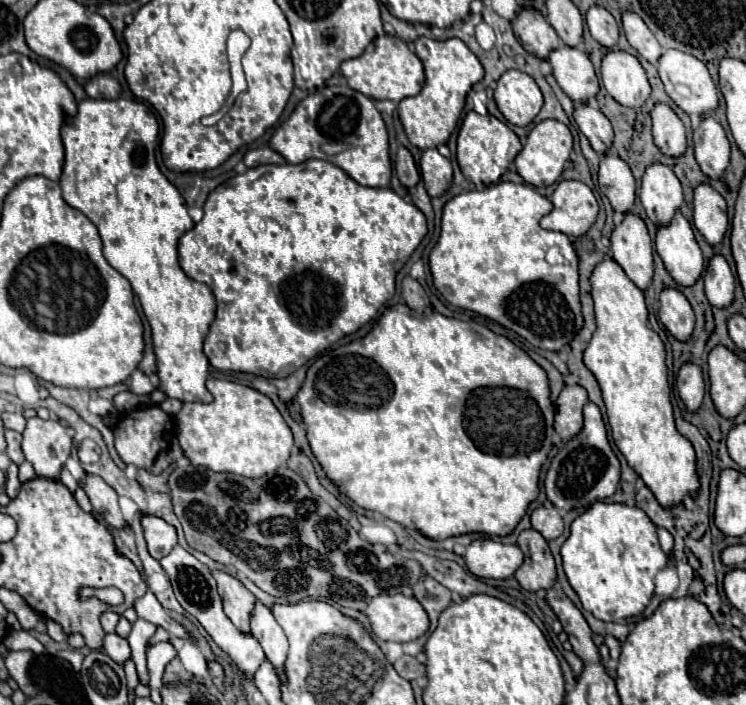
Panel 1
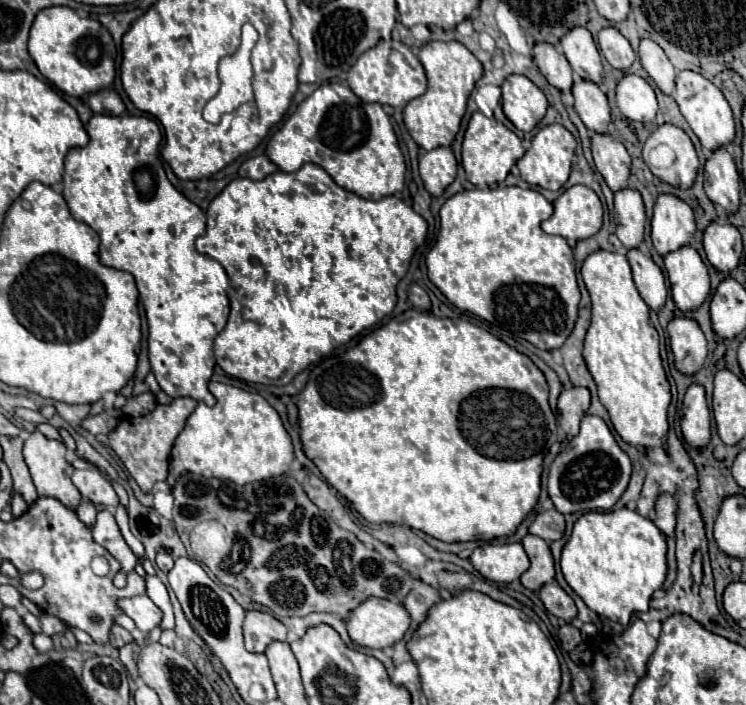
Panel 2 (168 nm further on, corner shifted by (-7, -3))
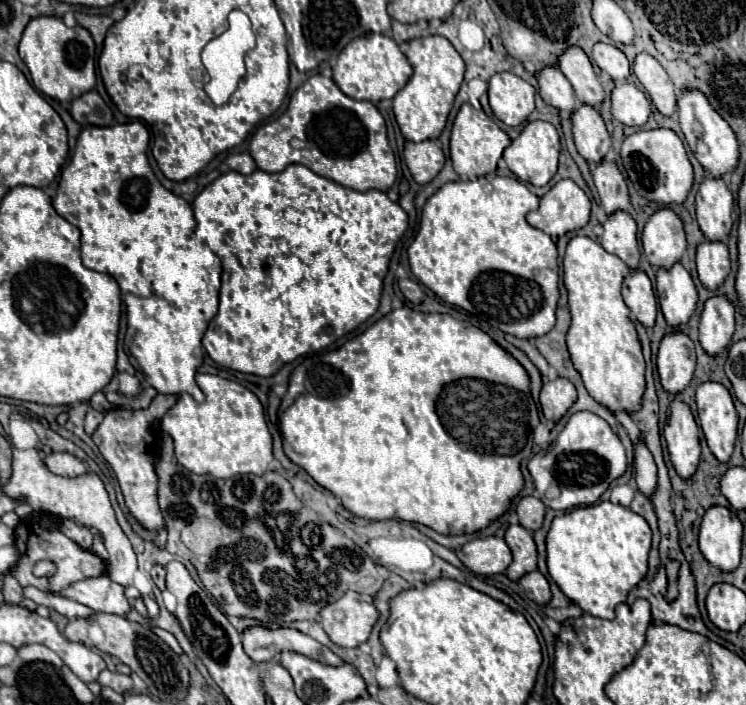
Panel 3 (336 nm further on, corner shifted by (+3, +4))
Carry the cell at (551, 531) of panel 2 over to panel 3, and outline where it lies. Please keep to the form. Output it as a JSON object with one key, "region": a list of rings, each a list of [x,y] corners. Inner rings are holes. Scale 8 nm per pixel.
{"region":[[[524,496],[518,504],[516,504],[516,514],[518,514],[518,520],[520,524],[530,530],[530,532],[536,532],[542,522],[544,522],[544,512],[546,512],[546,506],[542,504],[540,498],[536,496]]]}

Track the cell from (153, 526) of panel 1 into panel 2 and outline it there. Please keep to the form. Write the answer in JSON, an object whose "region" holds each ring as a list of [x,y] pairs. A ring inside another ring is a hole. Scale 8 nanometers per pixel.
{"region":[[[160,549],[160,551],[156,553],[156,565],[158,565],[158,569],[162,569],[164,573],[170,571],[170,567],[174,565],[174,557],[170,555],[168,549]]]}

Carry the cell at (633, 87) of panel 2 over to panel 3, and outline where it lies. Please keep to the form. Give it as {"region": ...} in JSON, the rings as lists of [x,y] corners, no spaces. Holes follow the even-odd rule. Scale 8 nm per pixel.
{"region":[[[616,84],[612,90],[612,116],[624,126],[644,126],[652,114],[652,104],[634,84]]]}

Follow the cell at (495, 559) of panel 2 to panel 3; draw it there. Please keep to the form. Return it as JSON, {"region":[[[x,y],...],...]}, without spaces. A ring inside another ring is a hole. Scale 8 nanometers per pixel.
{"region":[[[496,536],[476,538],[476,540],[466,542],[462,548],[456,550],[456,556],[468,570],[482,576],[502,574],[512,562],[508,544],[504,544],[504,540]]]}

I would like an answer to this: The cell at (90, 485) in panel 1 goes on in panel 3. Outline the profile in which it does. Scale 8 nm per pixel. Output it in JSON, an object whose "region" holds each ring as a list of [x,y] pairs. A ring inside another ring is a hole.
{"region":[[[50,452],[50,454],[46,454],[42,458],[42,462],[50,472],[54,472],[58,476],[74,478],[74,476],[80,476],[80,474],[88,472],[88,468],[86,468],[86,464],[82,460],[78,460],[78,458],[70,456],[70,454],[64,454],[64,452]]]}

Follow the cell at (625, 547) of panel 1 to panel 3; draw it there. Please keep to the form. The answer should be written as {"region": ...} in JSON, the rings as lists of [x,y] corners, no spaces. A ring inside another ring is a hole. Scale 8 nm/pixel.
{"region":[[[608,502],[574,508],[556,516],[548,536],[548,572],[560,590],[586,614],[614,620],[614,608],[648,572],[648,550],[652,530],[646,520],[632,510]]]}

